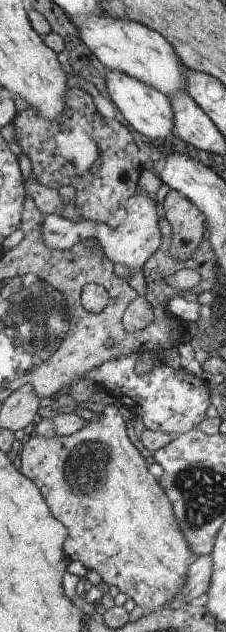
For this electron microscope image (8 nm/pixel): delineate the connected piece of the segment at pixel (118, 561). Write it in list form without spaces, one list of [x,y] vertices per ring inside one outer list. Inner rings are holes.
[[[108,404],[101,412],[101,416],[98,420],[89,420],[88,424],[78,430],[76,434],[64,435],[61,438],[41,438],[41,436],[35,435],[28,440],[23,446],[20,460],[19,471],[28,477],[36,487],[40,489],[50,512],[54,518],[57,518],[68,530],[68,538],[64,541],[64,554],[66,559],[70,562],[78,560],[82,562],[86,567],[86,570],[94,570],[100,574],[100,578],[109,586],[118,586],[120,592],[126,594],[128,598],[134,600],[136,606],[141,606],[146,610],[154,610],[159,607],[163,607],[165,604],[170,604],[176,594],[180,594],[180,590],[184,590],[184,582],[186,582],[186,574],[188,574],[188,568],[190,563],[194,560],[192,554],[192,548],[188,546],[186,538],[184,538],[184,532],[178,526],[176,516],[174,514],[174,508],[172,508],[172,502],[166,496],[165,490],[160,486],[159,479],[156,479],[149,471],[146,459],[140,454],[140,451],[133,446],[132,442],[126,434],[125,421],[127,415],[123,411],[122,407],[118,404]]]

